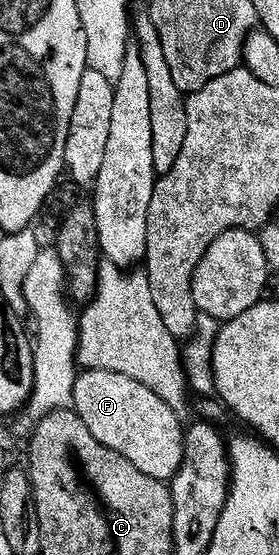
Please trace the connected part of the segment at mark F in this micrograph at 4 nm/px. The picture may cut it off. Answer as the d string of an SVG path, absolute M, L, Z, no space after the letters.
M83 370L75 381L73 410L77 411L84 425L88 425L92 437L96 437L100 445L108 445L108 449L120 453L120 457L128 457L128 461L132 461L140 473L170 481L180 469L186 440L183 420L152 389L148 389L148 385L126 377L124 373Z

